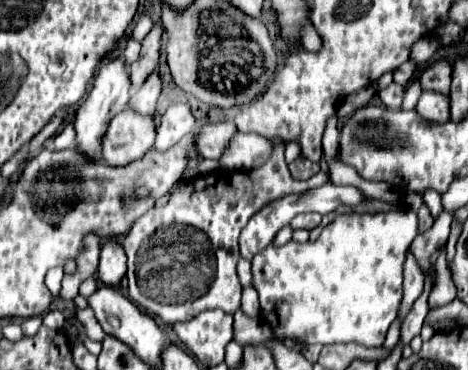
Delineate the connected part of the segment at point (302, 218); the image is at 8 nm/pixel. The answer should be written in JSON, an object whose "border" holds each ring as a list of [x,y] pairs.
{"border":[[[306,213],[306,215],[298,215],[298,217],[294,217],[294,221],[290,223],[290,227],[292,229],[314,229],[316,225],[320,225],[320,221],[322,221],[322,215],[318,215],[318,213]]]}

